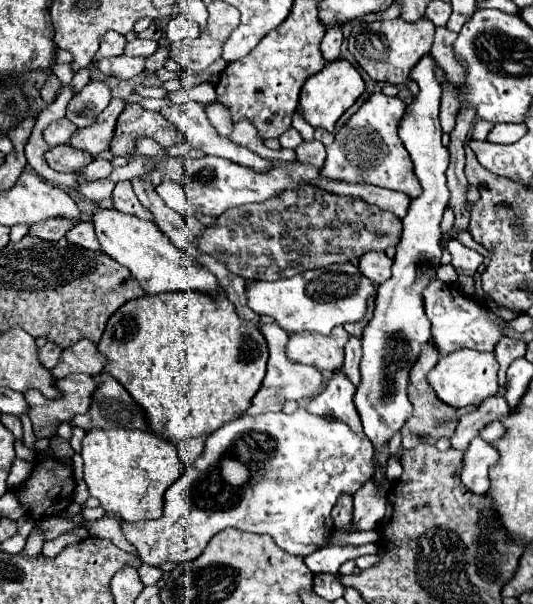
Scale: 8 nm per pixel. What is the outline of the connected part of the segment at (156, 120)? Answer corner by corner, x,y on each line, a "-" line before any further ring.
126,104
122,114
118,116
114,136
110,142
110,152
114,156
132,156
136,150
138,138
148,136
160,146
174,146
184,140
184,136
160,114
144,110
138,104

